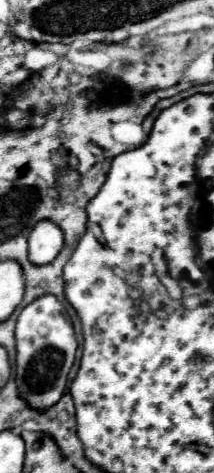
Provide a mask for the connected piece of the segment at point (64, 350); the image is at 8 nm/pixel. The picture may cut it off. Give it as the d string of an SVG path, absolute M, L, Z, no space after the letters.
M44 295L44 299L36 299L22 309L16 321L16 387L30 409L48 411L60 401L76 347L74 327L54 295Z

